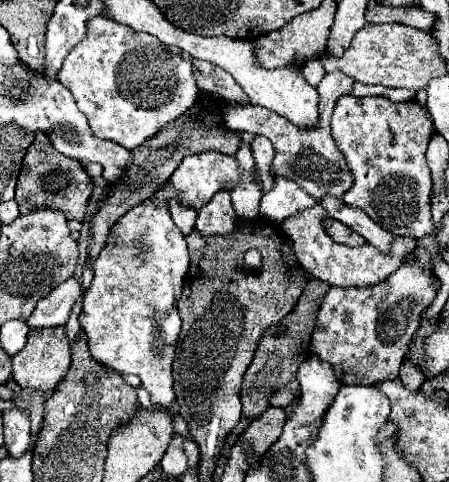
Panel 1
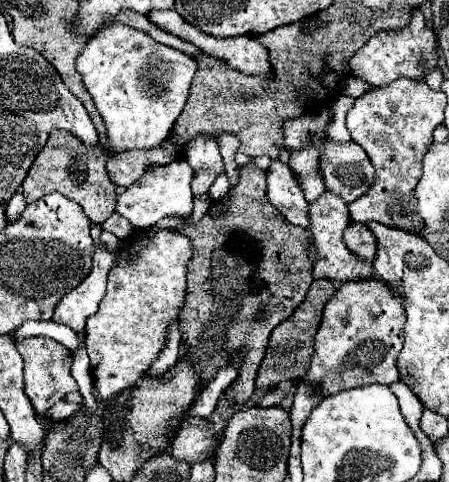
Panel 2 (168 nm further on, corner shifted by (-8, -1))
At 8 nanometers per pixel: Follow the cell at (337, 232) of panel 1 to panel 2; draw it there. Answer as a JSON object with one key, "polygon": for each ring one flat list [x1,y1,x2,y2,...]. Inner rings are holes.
{"polygon":[[350,223,348,229,344,231,344,245,360,259,366,263,372,263,376,257,376,237,374,233,360,225,360,223]]}

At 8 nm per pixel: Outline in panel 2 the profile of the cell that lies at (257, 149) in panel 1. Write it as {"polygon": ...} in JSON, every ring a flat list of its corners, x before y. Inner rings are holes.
{"polygon":[[274,159,272,167,268,169,268,199,292,225,300,225,306,229,308,257,312,263,316,263,316,247,308,231,308,225,310,225,308,201,304,199,304,193,300,185,296,183,294,173,280,159]]}

